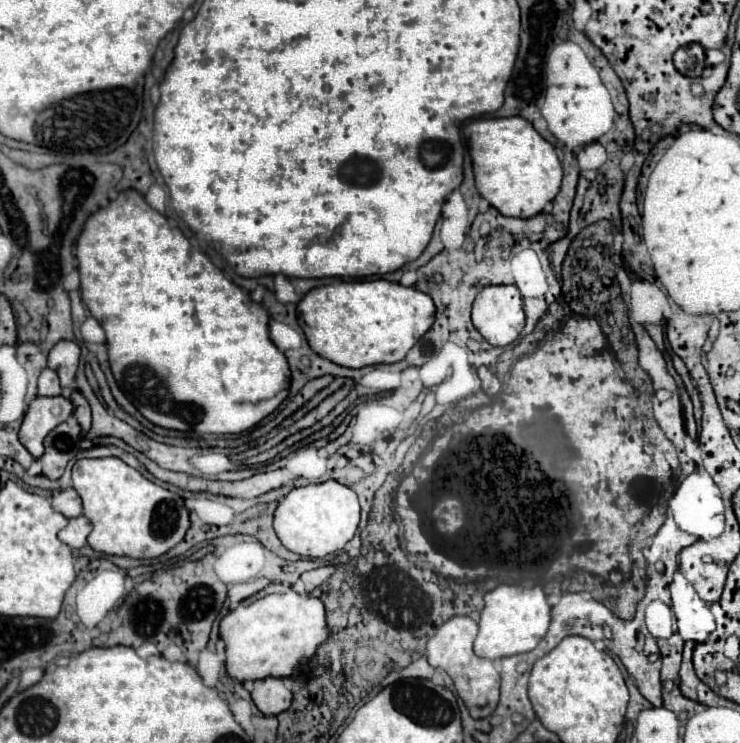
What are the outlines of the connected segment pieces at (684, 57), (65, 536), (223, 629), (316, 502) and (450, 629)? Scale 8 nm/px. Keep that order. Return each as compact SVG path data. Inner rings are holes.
M699 44L683 46L675 52L673 64L683 76L697 78L697 76L701 76L703 68L705 68L705 50Z
M85 516L71 518L69 524L59 532L59 540L65 542L69 548L83 548L87 544L87 536L91 532L91 522Z
M291 588L283 594L269 594L251 604L239 604L219 624L219 636L225 642L227 674L239 682L261 680L267 676L285 678L295 668L307 664L317 646L329 636L323 602L309 594L297 594Z
M335 482L309 484L293 488L277 506L273 528L281 544L305 558L325 558L331 552L343 550L343 546L355 536L359 526L359 500L357 494Z
M453 616L427 642L427 660L431 666L441 668L451 676L457 694L461 696L473 718L487 718L495 712L499 702L499 672L491 660L475 656L475 636L477 624L469 616Z

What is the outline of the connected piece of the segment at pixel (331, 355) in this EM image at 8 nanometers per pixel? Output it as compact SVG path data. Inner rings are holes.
M335 280L309 290L297 304L297 320L315 354L347 366L365 368L373 364L395 364L431 328L435 304L417 288L405 288L387 280Z

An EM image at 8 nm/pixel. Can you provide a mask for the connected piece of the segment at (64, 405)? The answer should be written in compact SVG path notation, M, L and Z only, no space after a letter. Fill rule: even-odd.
M37 396L21 422L19 440L33 458L43 454L45 436L73 414L73 404L63 396Z

